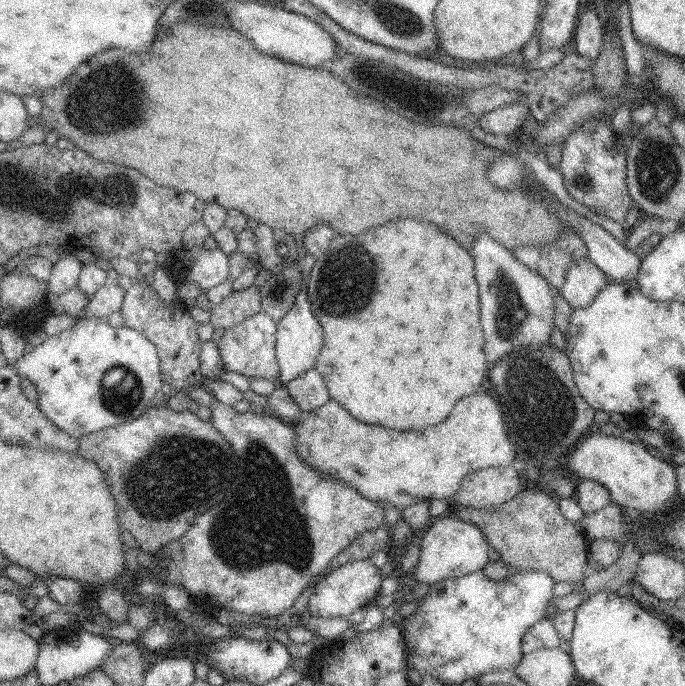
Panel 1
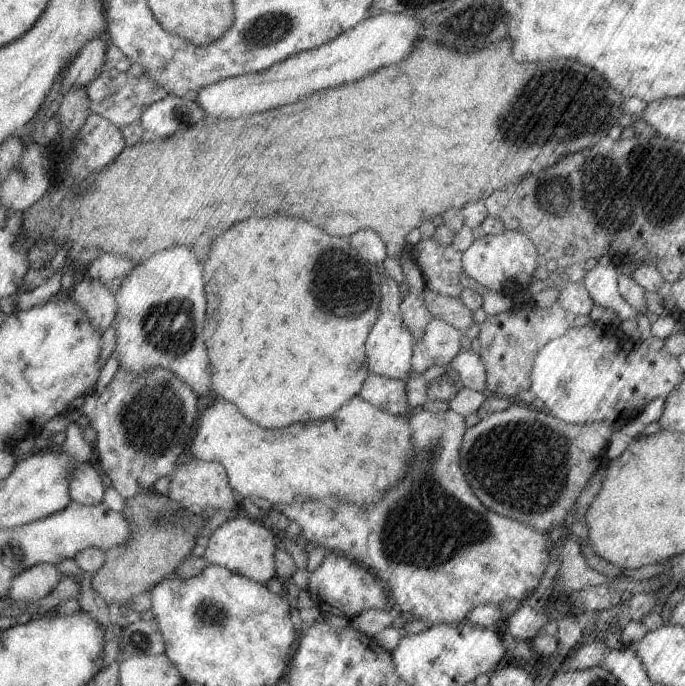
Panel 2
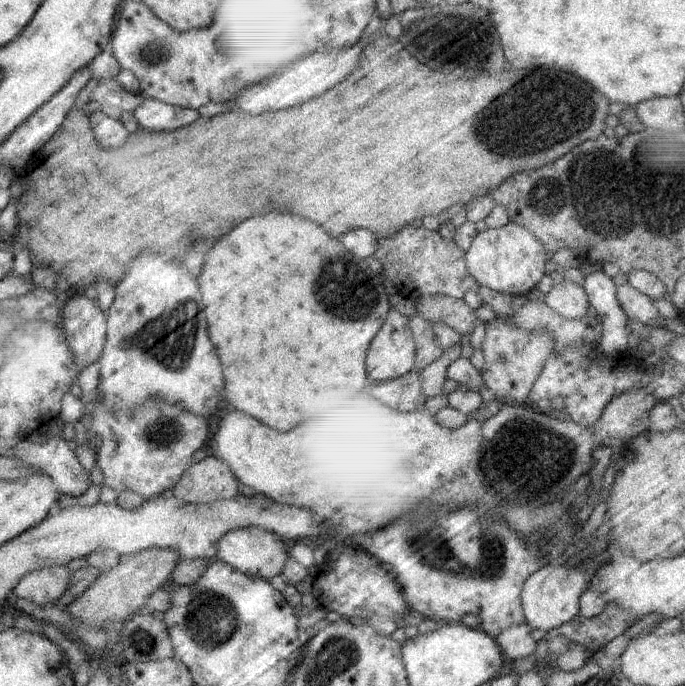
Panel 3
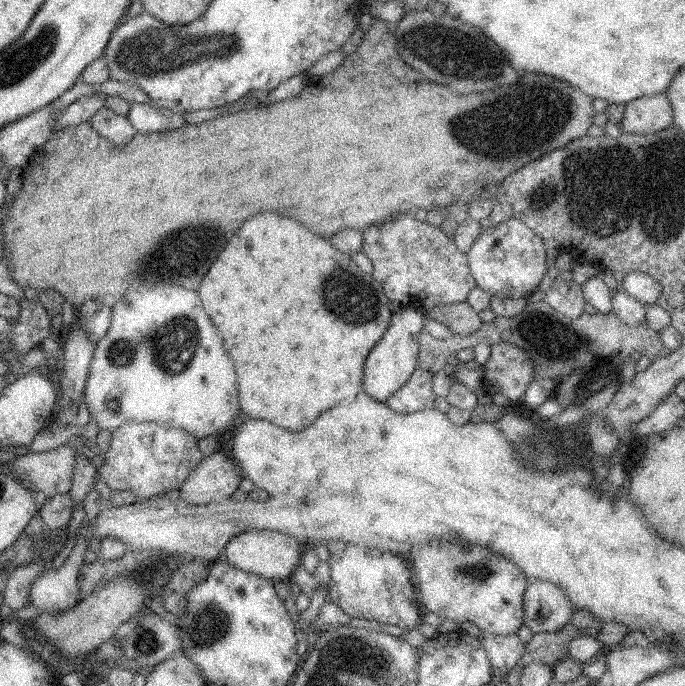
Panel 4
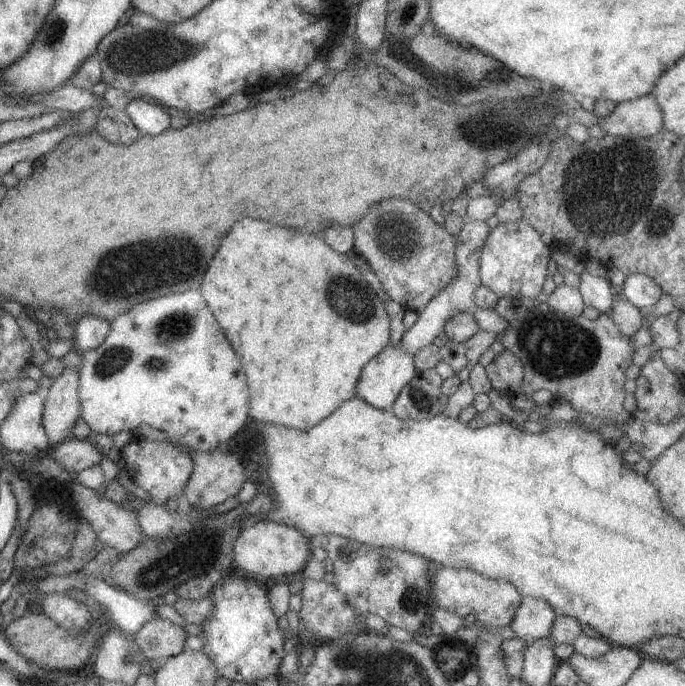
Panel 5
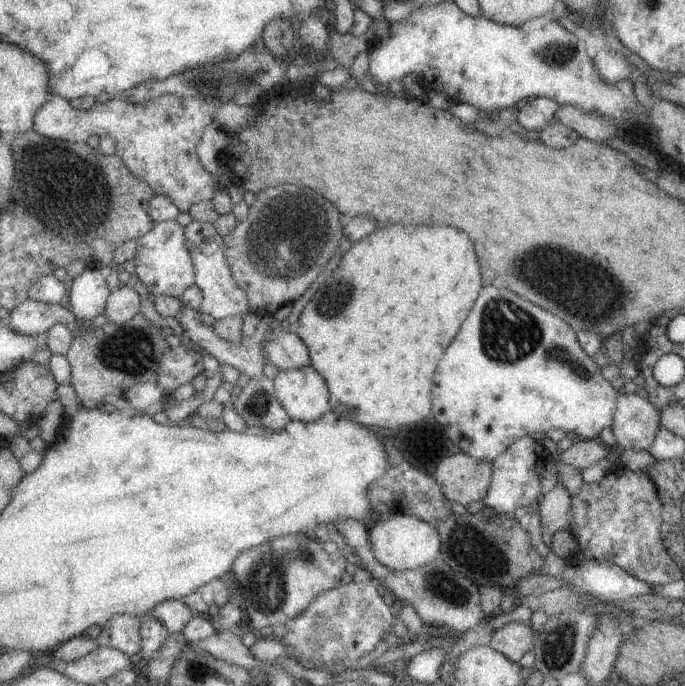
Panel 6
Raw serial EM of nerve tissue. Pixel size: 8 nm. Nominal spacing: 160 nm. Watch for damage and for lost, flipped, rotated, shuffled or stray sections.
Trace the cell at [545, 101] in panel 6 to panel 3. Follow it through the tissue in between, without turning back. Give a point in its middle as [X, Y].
[150, 115]

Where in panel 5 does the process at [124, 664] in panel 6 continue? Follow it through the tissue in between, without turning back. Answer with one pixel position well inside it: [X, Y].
[604, 675]

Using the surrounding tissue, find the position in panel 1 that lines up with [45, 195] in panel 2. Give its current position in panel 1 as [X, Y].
[639, 195]

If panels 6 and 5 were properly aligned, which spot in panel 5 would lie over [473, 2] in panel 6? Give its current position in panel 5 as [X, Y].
[211, 2]

